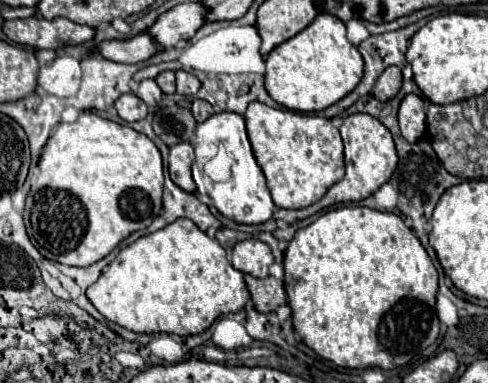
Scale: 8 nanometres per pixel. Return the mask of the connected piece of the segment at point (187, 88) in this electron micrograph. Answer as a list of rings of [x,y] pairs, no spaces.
[[[178,70],[176,72],[176,92],[178,94],[186,94],[186,96],[194,96],[200,88],[200,82],[194,74],[190,72],[184,72],[184,70]]]

